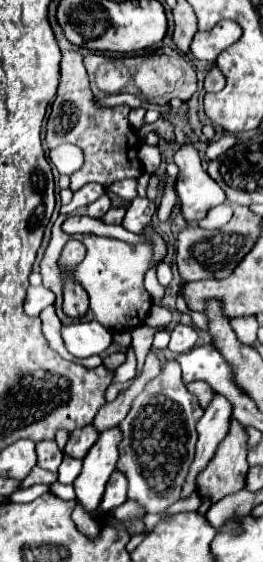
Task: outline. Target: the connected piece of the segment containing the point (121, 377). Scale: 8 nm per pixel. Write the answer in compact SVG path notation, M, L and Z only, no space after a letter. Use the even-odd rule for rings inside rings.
M131 345L127 348L126 354L127 359L115 371L115 377L113 378L112 384L126 382L129 379L133 378L136 374L137 362L135 362L136 361L135 352Z

